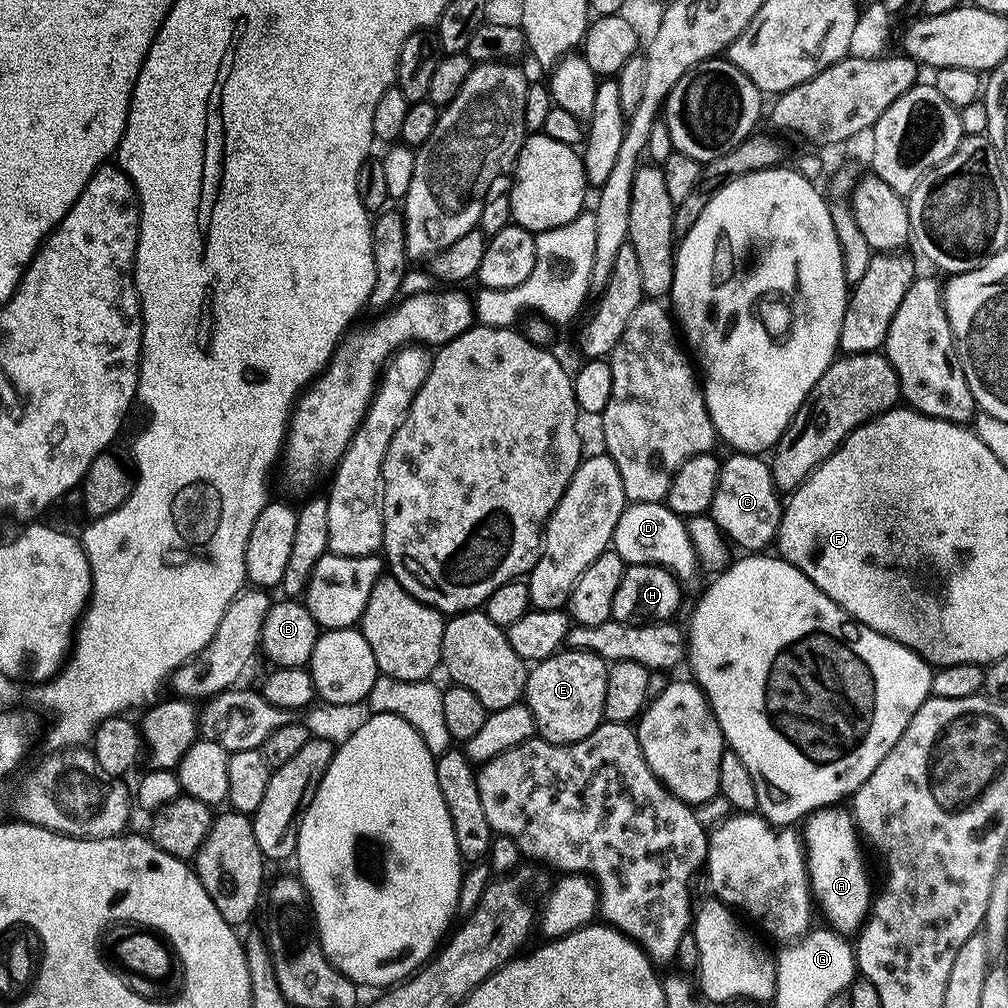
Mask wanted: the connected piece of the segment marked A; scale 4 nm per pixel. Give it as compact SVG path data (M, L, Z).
M843 807L822 808L807 817L803 825L803 839L806 841L808 858L808 879L812 886L815 903L824 911L831 927L841 934L859 933L863 929L868 913L874 903L874 888L868 881L864 869L864 856L860 853L862 837L856 827L851 811L843 812Z

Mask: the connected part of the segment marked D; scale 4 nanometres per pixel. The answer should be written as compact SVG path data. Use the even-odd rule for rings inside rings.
M667 503L629 504L618 522L612 548L629 566L655 564L657 568L668 569L677 580L687 582L699 574L702 561L697 545L692 545L692 536L684 524L687 523L672 513Z

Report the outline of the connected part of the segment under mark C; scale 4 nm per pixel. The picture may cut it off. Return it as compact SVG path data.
M732 454L729 460L725 459L720 465L720 481L718 482L718 494L714 494L714 506L711 519L716 519L716 524L728 536L740 540L743 536L752 536L751 551L756 554L764 554L773 547L774 541L780 535L780 523L784 520L785 505L780 504L782 493L776 486L776 479L772 477L772 466L767 459L756 454Z

